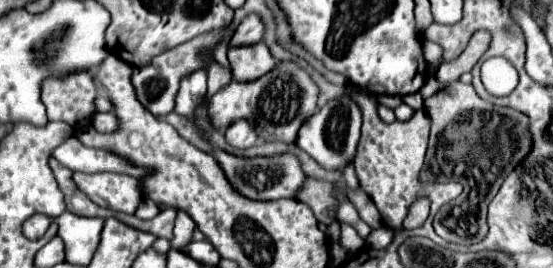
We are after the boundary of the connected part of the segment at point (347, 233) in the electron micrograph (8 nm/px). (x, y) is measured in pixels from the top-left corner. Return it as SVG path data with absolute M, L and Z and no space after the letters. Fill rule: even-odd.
M340 224L342 226L342 236L340 236L340 244L350 250L350 252L356 252L360 248L364 248L366 240L358 236L358 232L350 226L350 224Z

